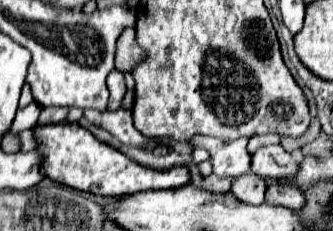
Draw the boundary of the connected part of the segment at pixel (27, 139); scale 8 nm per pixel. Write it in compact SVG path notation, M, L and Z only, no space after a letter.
M31 129L21 131L19 133L19 137L20 137L20 151L29 152L31 150L36 149L37 143Z

